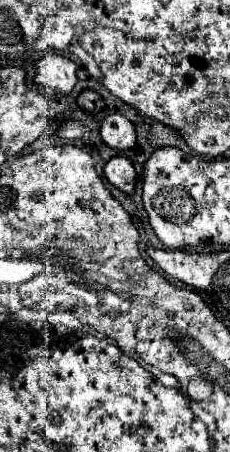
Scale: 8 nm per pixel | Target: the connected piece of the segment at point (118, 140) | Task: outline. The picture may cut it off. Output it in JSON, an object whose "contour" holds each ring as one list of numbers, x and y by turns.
{"contour":[[111,114,101,122,101,138,107,146,115,150,129,150,135,148,135,128,133,124,121,116,121,114]]}

